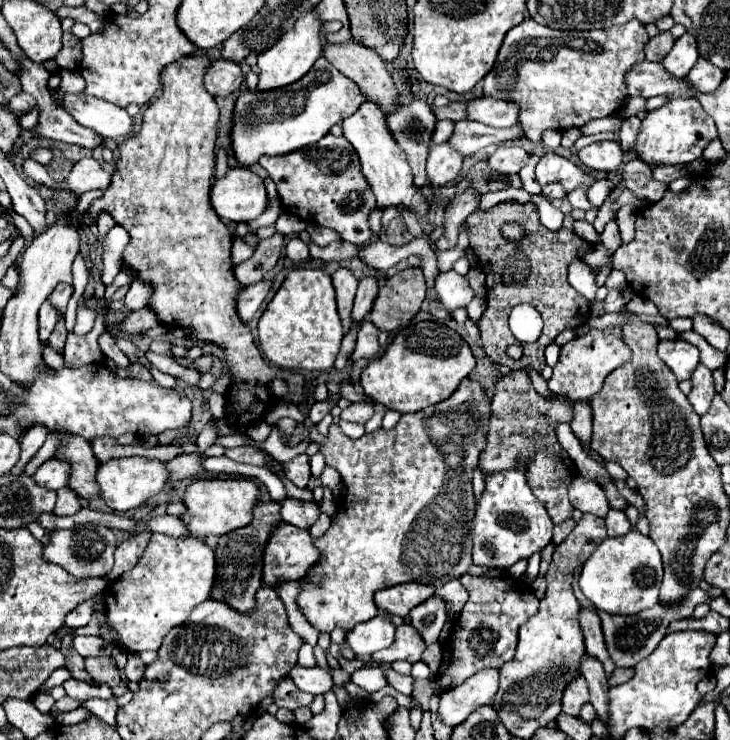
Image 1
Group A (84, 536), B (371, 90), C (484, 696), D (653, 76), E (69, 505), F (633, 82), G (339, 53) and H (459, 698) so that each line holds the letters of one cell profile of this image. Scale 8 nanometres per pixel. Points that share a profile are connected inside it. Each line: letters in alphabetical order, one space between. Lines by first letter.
A
B G
C H
D F
E

